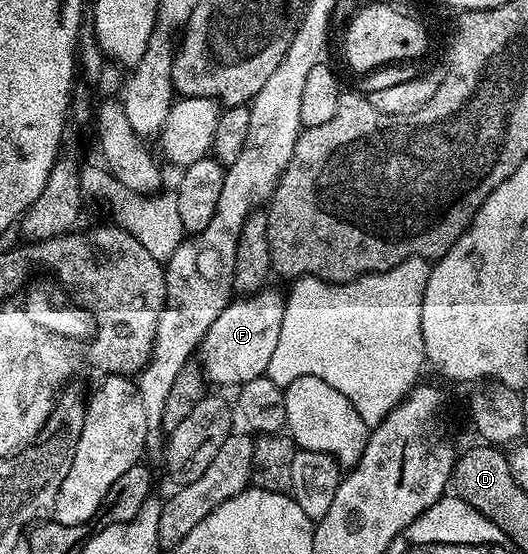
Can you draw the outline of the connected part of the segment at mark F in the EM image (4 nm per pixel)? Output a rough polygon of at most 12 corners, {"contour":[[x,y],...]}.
{"contour":[[239,296],[200,346],[209,384],[265,374],[286,297]]}

